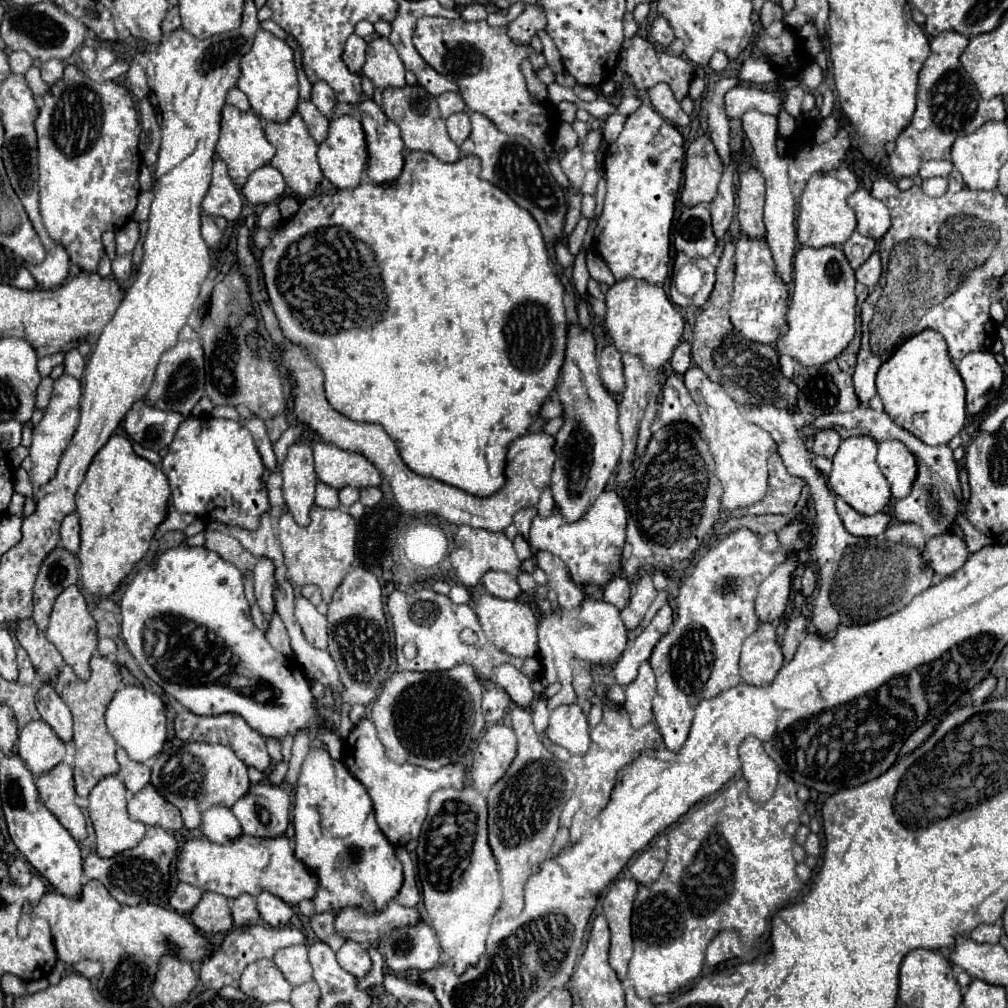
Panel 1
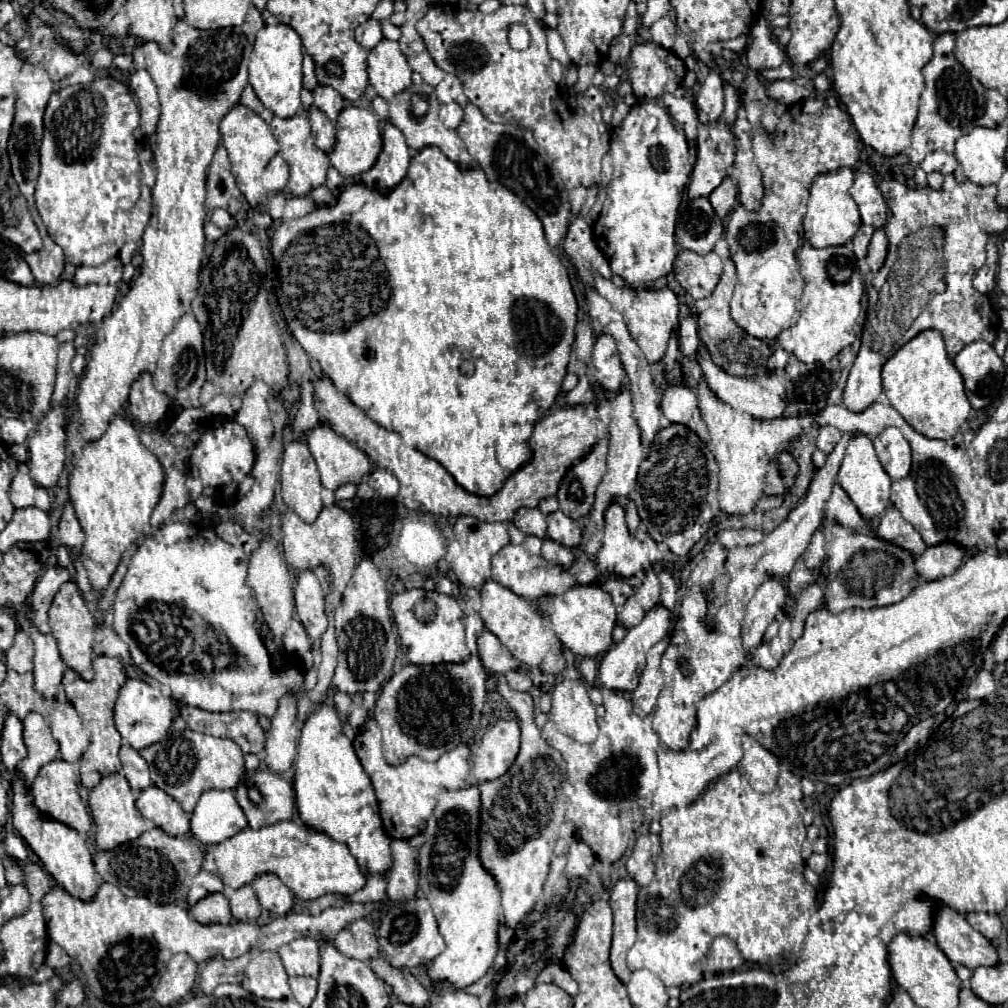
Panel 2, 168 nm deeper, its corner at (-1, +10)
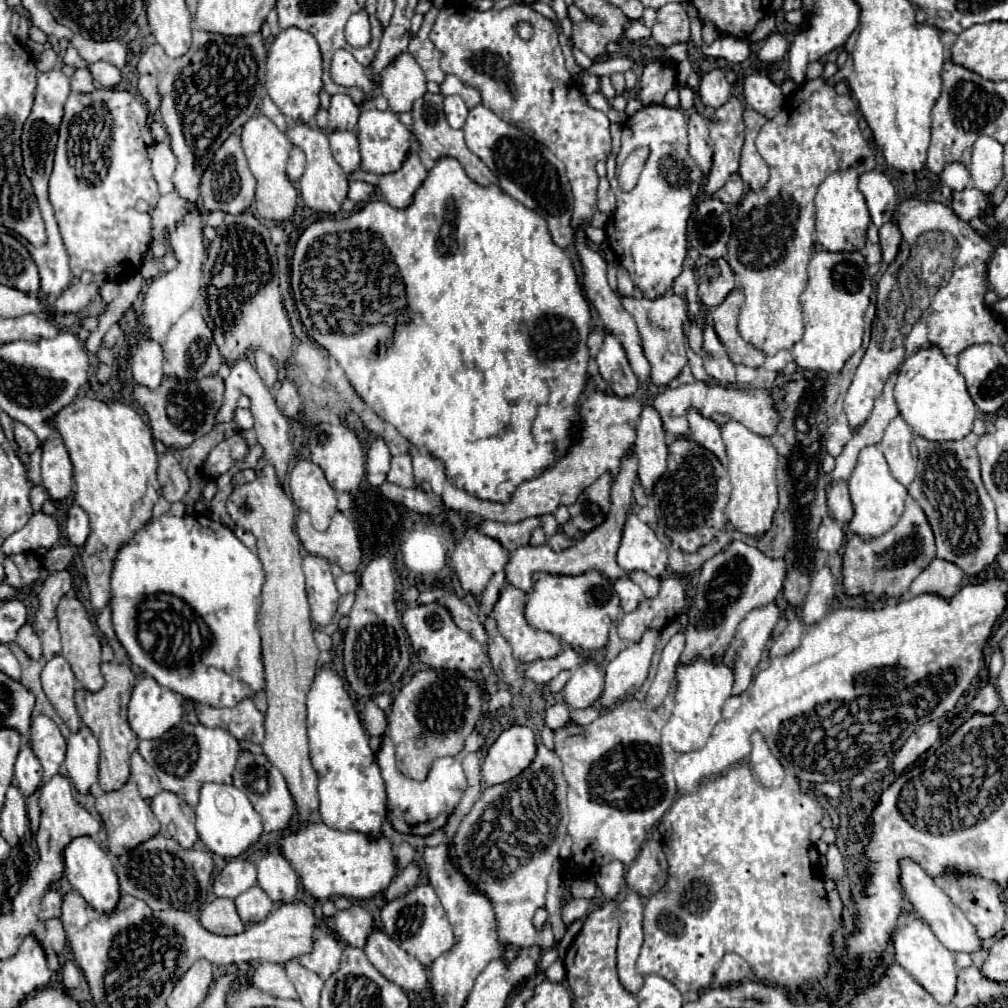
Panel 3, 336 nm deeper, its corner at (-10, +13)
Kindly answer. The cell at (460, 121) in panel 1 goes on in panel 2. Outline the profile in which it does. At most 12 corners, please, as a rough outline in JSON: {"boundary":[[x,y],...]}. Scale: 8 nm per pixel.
{"boundary":[[456,102],[444,104],[444,124],[450,130],[462,124],[462,108]]}

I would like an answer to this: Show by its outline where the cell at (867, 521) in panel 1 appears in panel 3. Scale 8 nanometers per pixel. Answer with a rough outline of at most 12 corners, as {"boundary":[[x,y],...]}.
{"boundary":[[847,481],[827,489],[827,507],[837,523],[853,517]]}

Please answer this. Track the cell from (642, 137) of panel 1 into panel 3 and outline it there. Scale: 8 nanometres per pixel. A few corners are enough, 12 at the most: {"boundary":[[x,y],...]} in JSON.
{"boundary":[[647,105],[623,123],[609,245],[647,299],[671,291],[703,173],[687,115]]}

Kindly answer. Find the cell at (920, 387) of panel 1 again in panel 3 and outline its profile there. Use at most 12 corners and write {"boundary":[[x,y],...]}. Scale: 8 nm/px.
{"boundary":[[937,349],[899,367],[895,401],[917,437],[957,441],[977,407]]}

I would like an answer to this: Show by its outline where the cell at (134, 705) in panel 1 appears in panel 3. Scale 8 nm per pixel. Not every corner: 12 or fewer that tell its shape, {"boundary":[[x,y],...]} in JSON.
{"boundary":[[141,679],[129,701],[139,739],[157,739],[183,717],[177,693]]}

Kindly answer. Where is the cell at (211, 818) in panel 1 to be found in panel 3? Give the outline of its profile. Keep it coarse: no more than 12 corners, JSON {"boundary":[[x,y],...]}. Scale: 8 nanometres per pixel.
{"boundary":[[205,783],[195,807],[207,851],[243,855],[261,815],[243,791]]}

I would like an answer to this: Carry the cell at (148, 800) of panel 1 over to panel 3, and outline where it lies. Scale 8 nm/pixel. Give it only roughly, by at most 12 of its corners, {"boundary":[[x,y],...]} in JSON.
{"boundary":[[161,791],[151,809],[161,835],[183,849],[197,841],[195,811],[175,793]]}

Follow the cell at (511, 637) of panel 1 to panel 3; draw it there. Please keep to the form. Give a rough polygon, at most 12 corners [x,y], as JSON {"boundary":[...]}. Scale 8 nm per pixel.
{"boundary":[[507,585],[493,607],[521,663],[555,657],[561,643],[523,617],[525,593]]}

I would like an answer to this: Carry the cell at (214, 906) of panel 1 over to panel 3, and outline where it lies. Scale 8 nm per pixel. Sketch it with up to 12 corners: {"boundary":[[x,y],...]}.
{"boundary":[[231,899],[207,903],[199,919],[215,935],[239,935],[245,923]]}

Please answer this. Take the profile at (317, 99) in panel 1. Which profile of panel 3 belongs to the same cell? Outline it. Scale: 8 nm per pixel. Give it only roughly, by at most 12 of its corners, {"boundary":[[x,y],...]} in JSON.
{"boundary":[[333,95],[327,131],[353,131],[359,107],[349,95]]}

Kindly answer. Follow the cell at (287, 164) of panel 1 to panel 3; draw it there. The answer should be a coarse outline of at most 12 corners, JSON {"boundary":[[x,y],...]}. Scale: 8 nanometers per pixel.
{"boundary":[[305,123],[287,137],[307,155],[299,181],[313,213],[341,213],[349,177],[327,133]]}

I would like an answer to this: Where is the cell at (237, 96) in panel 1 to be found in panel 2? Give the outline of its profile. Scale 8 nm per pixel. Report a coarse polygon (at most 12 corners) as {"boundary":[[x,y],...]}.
{"boundary":[[250,86],[244,88],[240,104],[260,112],[262,104]]}

